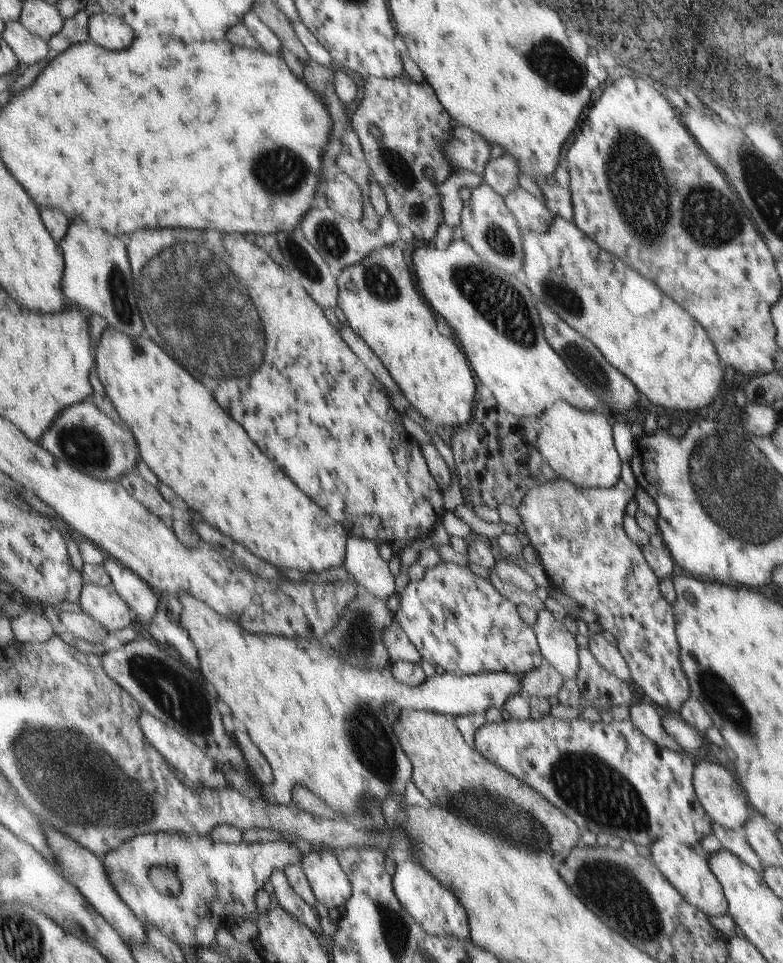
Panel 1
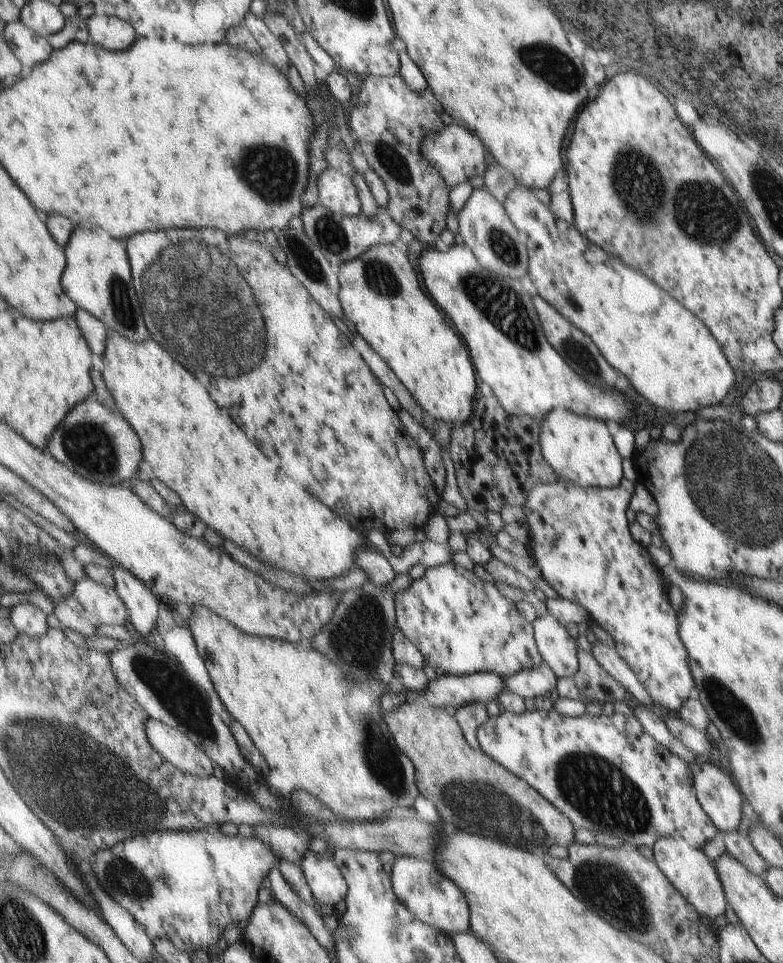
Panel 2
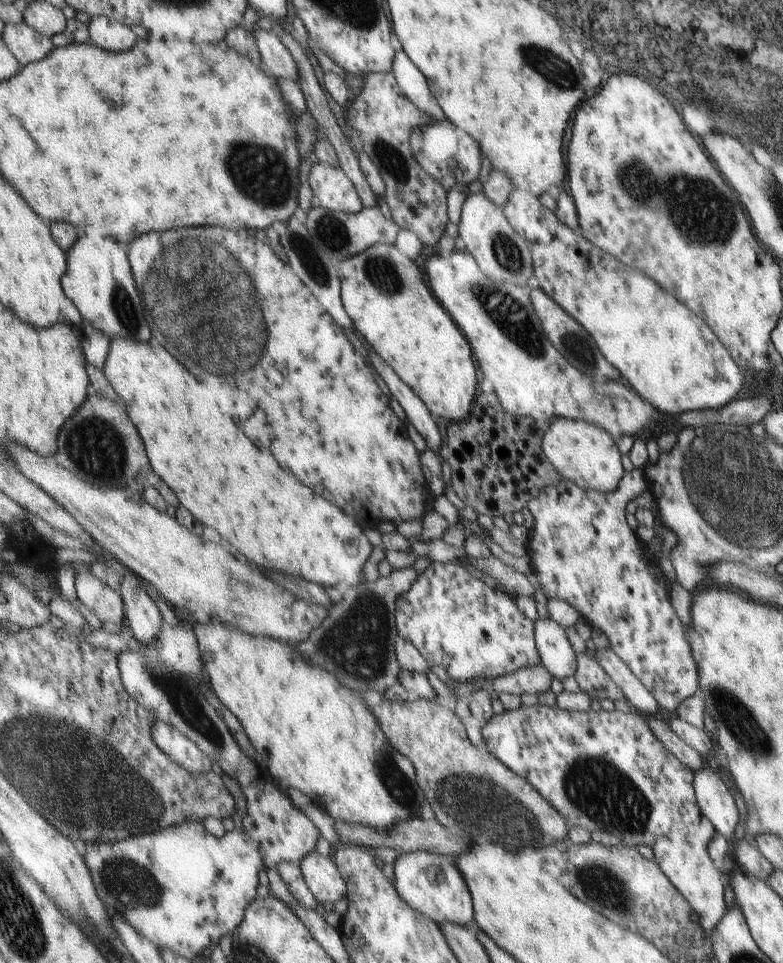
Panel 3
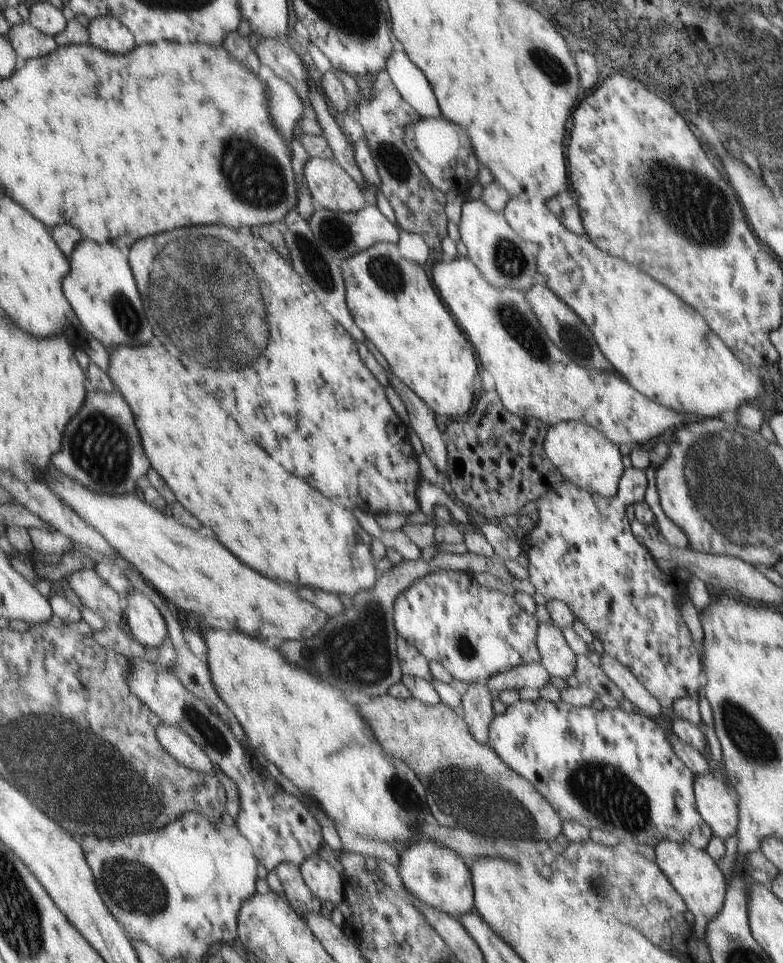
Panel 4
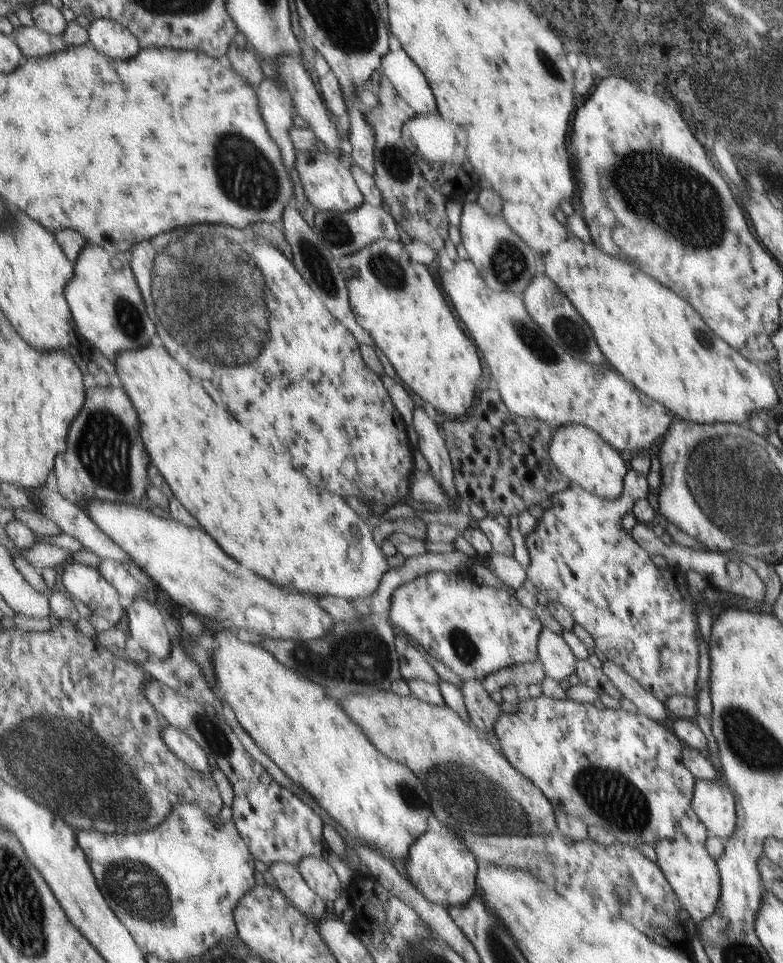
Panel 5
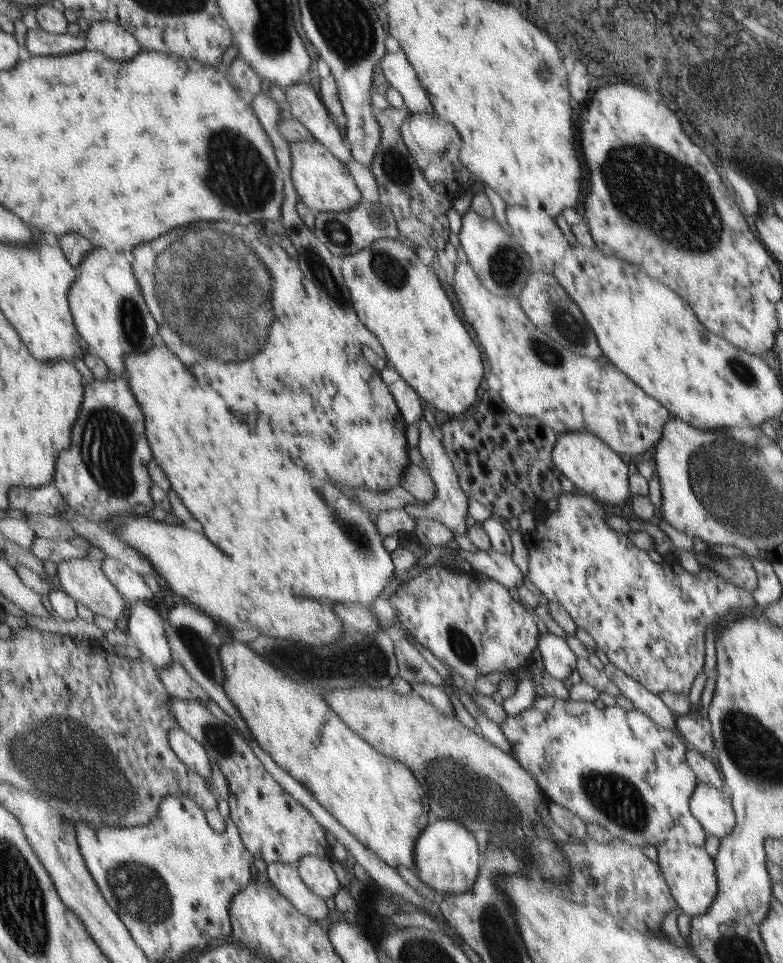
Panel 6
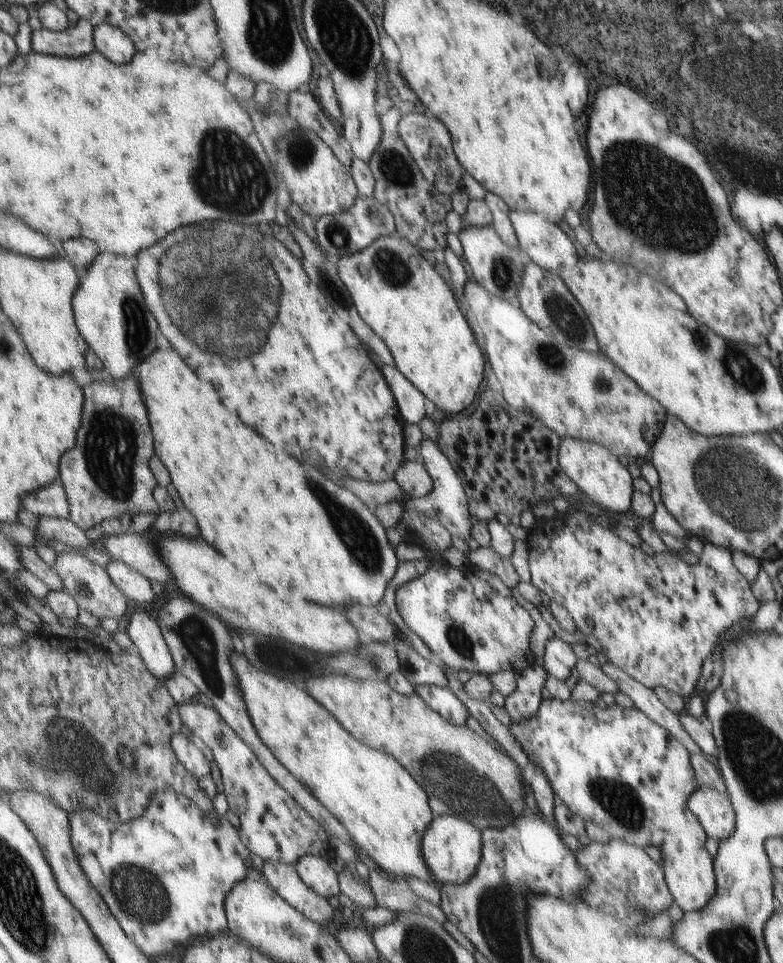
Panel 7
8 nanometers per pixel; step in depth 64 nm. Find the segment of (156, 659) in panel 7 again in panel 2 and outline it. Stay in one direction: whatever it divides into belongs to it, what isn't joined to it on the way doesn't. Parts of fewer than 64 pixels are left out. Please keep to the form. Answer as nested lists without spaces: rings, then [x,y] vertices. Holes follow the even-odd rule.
[[[115,562],[111,572],[115,576],[116,591],[128,606],[133,635],[149,638],[161,618],[161,600],[146,582],[120,563]]]

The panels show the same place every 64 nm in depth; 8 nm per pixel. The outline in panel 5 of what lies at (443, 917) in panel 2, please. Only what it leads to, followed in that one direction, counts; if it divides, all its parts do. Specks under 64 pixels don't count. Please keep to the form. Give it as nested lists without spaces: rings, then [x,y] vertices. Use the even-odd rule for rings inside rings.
[[[427,830],[411,846],[403,862],[405,878],[415,890],[444,909],[449,906],[463,906],[469,902],[475,890],[475,858],[469,852],[466,843],[454,830]]]

